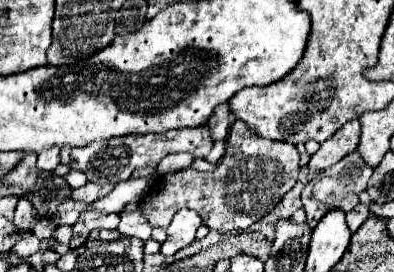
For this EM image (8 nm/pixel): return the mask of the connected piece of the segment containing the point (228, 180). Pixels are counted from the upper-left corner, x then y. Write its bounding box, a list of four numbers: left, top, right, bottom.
[138,120,300,232]

